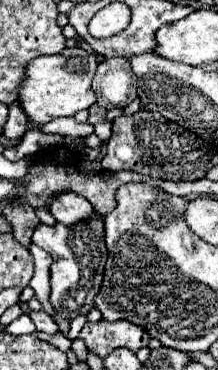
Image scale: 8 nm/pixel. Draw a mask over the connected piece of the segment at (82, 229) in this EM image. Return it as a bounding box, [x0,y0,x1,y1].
[32,213,108,331]

